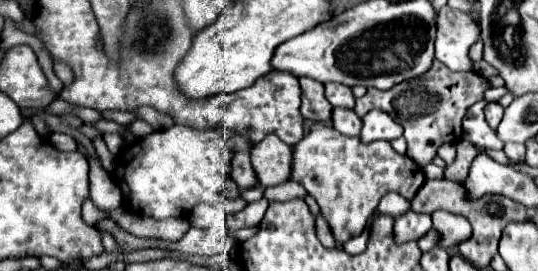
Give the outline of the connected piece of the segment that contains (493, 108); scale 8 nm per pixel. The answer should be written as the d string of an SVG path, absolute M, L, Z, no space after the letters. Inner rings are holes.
M490 102L484 112L486 112L486 122L490 124L490 128L498 128L502 114L504 114L504 108L498 102Z

